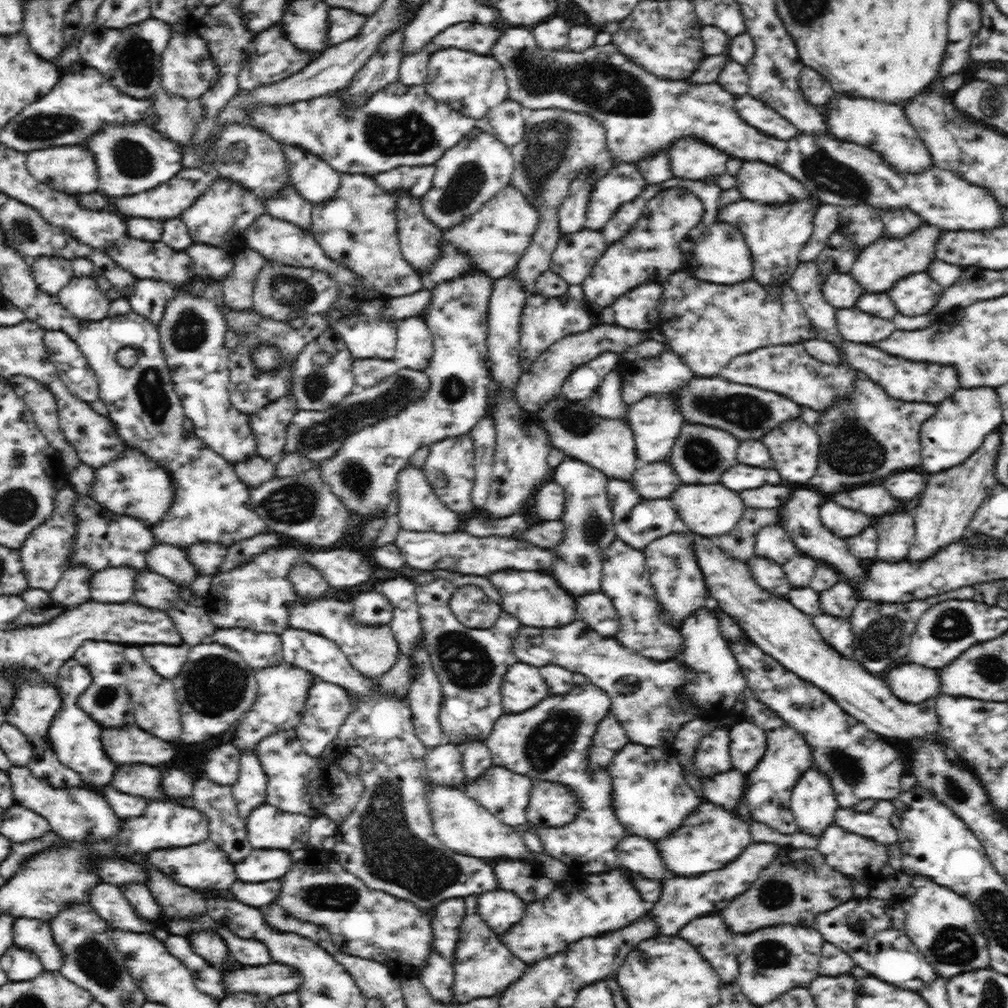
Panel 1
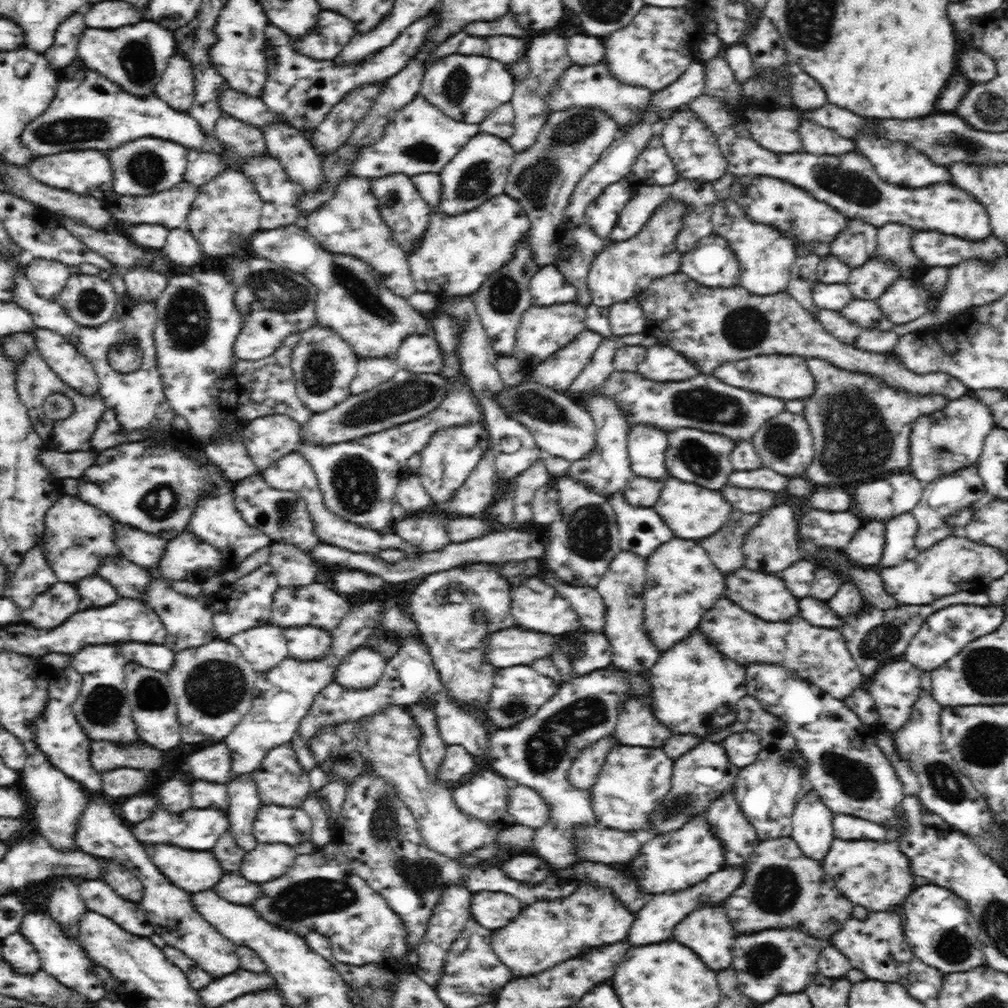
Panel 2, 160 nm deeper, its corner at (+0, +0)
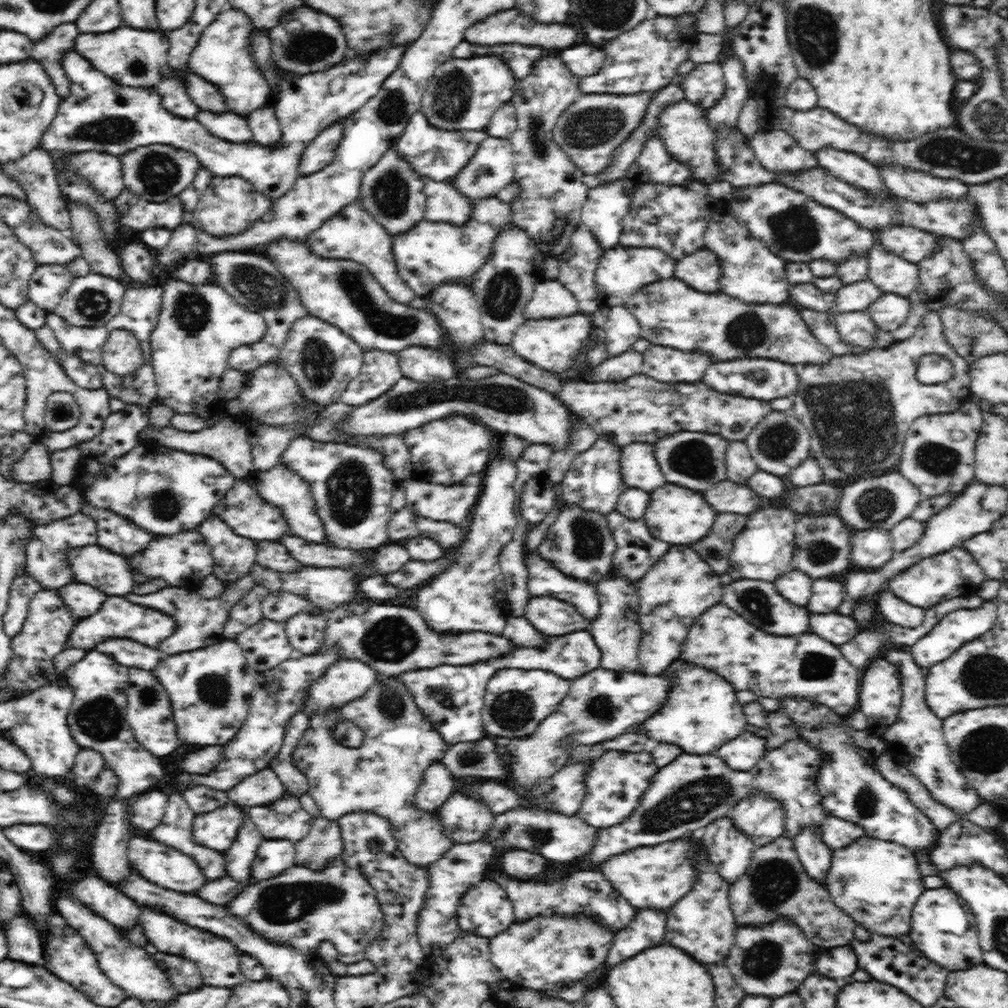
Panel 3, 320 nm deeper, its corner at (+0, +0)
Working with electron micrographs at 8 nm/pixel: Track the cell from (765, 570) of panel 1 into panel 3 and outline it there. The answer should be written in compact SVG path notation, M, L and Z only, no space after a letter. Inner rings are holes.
M738 580L724 587L720 602L735 610L755 627L773 635L801 635L810 632L810 613L806 606L796 606L784 599L773 583L758 580Z

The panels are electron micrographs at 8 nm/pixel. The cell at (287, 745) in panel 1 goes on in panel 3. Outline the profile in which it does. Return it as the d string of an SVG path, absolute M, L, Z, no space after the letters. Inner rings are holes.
M270 767L243 778L238 782L238 786L226 792L228 792L228 800L232 800L240 808L268 805L288 793L282 781L278 779L278 775Z

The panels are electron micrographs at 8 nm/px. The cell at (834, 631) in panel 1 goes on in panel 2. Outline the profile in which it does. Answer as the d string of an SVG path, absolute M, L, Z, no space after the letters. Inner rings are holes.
M722 597L704 613L696 629L706 635L707 641L725 658L739 666L779 664L840 701L844 701L867 681L847 650L847 642L840 630L812 626L799 614L786 622L770 622L750 614L731 599Z

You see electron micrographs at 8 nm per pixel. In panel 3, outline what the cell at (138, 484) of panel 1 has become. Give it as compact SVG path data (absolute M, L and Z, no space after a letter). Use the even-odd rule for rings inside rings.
M137 444L92 479L83 496L90 504L120 514L153 536L174 535L198 529L234 483L235 476L211 456Z

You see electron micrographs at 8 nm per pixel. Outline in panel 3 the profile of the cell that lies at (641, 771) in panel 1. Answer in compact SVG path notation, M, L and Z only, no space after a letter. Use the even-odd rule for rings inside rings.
M608 751L591 762L587 778L584 778L584 799L578 815L584 822L597 829L626 821L639 808L642 797L651 784L659 766L652 761L651 753L640 751Z

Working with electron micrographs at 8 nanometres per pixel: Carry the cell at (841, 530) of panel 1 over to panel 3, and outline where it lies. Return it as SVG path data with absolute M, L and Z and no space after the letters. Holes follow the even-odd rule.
M803 515L800 520L797 520L795 529L795 554L792 558L792 569L802 571L812 580L841 579L850 568L853 534L853 529L836 515Z

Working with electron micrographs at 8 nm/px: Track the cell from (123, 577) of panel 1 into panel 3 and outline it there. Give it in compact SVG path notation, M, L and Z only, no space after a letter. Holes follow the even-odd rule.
M71 583L62 586L58 594L63 598L63 606L71 611L76 621L94 614L106 600L106 595L88 584Z

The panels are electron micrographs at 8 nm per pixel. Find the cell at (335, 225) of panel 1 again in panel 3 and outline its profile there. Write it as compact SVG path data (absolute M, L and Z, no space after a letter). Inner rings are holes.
M354 200L314 231L307 238L306 243L312 254L324 259L352 260L358 264L362 263L394 301L408 305L418 295L399 277L390 236L391 234L363 209L362 204Z

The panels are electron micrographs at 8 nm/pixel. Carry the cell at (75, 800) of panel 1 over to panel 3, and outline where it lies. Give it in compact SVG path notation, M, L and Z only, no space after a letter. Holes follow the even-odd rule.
M142 907L139 922L144 927L149 943L158 951L194 961L198 965L204 985L234 988L247 981L239 969L241 952L232 942L224 942L224 938L216 938L215 934L188 926L188 923L180 922L158 908Z

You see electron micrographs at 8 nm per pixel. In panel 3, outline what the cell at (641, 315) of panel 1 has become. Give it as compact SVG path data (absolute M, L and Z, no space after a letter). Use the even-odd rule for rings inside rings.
M623 305L610 307L603 329L606 359L629 351L641 336L640 324Z

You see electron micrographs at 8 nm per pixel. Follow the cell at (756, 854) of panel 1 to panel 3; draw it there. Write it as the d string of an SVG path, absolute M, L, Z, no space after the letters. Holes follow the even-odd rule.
M642 910L624 930L615 934L616 940L613 940L608 948L604 976L612 966L620 964L622 960L636 956L646 948L662 944L666 934L666 912Z

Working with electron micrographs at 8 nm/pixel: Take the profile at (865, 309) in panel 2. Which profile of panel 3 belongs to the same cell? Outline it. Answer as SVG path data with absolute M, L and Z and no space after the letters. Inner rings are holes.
M866 311L840 313L835 318L840 339L850 347L860 347L862 352L883 349L896 342L891 332L878 329Z

